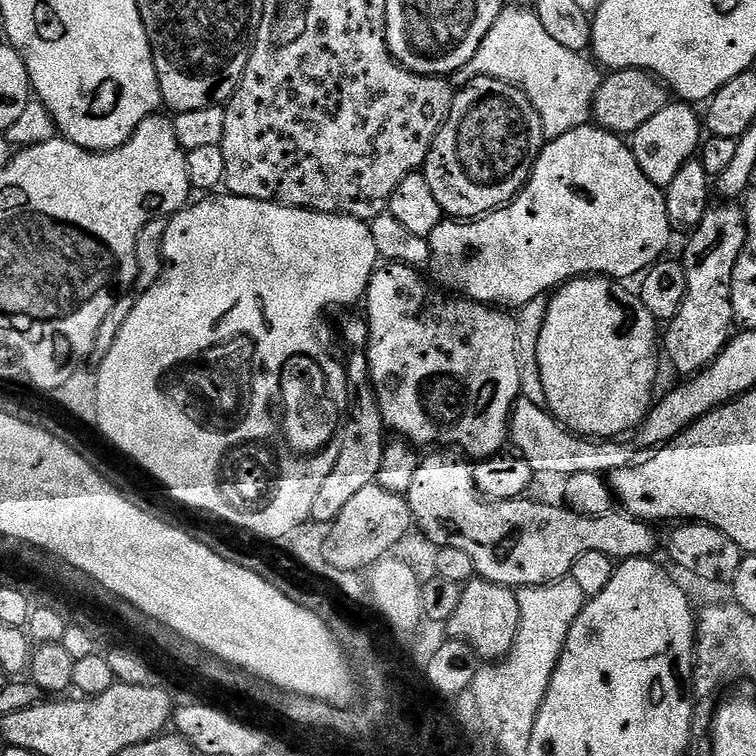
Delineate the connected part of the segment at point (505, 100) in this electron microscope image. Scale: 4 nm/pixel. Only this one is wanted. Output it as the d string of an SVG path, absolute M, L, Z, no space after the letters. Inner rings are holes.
M480 76L468 81L453 95L452 109L436 132L422 174L426 182L430 182L430 190L434 198L438 198L445 217L461 222L475 220L504 207L524 189L545 143L542 118L538 118L538 110L534 110L530 98L505 80Z

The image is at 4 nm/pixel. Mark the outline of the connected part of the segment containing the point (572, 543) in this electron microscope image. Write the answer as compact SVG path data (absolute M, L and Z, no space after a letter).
M444 450L433 452L436 452L433 456L421 459L407 494L413 525L418 532L420 528L432 546L470 554L476 560L479 579L515 590L565 579L574 562L582 554L590 554L590 550L606 554L613 562L653 555L655 527L623 510L613 510L604 516L580 516L567 507L535 504L529 498L490 500L476 489L473 465L467 459Z

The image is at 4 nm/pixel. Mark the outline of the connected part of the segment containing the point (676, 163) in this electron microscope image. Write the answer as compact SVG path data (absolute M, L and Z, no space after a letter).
M669 102L654 118L642 122L636 132L631 133L630 147L634 158L638 158L638 166L642 166L642 174L654 182L661 190L668 188L670 182L686 166L688 160L693 159L702 147L702 116L695 107L687 102Z

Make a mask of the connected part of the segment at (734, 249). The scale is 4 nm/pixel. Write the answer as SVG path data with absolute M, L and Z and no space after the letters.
M720 202L709 207L706 218L696 228L696 231L687 237L682 263L686 270L686 298L682 306L678 306L678 314L667 321L668 333L663 333L662 348L668 351L672 364L681 372L681 377L695 376L704 367L714 362L718 354L724 349L733 331L732 324L736 320L734 306L732 305L732 279L734 266L746 246L746 218L743 207L736 202Z

